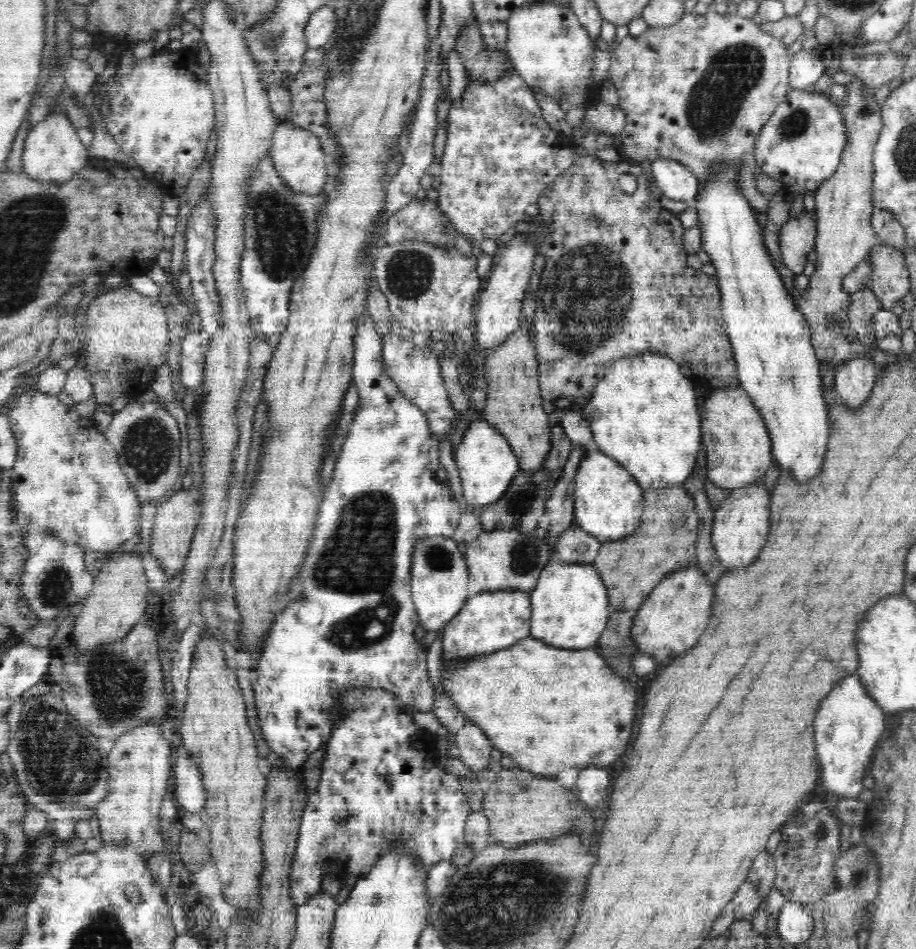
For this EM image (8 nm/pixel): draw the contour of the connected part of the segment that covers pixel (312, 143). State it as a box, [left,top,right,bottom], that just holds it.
[270,121,331,194]

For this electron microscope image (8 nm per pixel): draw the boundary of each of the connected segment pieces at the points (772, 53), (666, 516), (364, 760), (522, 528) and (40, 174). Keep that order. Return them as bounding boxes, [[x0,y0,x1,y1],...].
[[608,8,791,184],[592,486,698,612],[289,688,472,906],[479,424,577,534],[22,111,89,182]]

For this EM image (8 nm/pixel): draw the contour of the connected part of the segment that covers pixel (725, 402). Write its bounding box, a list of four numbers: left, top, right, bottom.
[700,386,773,489]

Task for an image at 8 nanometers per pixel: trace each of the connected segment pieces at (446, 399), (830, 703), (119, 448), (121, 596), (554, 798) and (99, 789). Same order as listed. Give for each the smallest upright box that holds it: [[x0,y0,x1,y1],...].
[[381,332,458,436],[814,673,886,798],[103,400,182,503],[71,554,150,654],[480,767,594,846],[16,694,110,809]]

